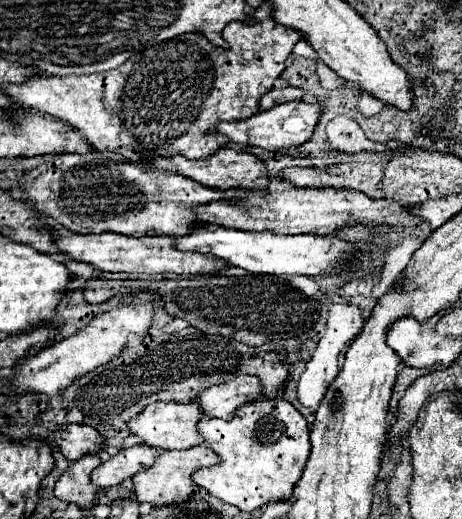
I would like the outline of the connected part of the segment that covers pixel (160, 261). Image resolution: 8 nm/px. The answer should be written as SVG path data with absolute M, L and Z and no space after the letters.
M71 233L71 235L55 235L55 245L63 255L75 261L87 261L99 271L105 273L123 273L127 277L157 277L157 275L207 275L227 267L229 263L217 261L215 257L205 257L203 253L179 251L167 235L155 237L129 237L121 233Z

